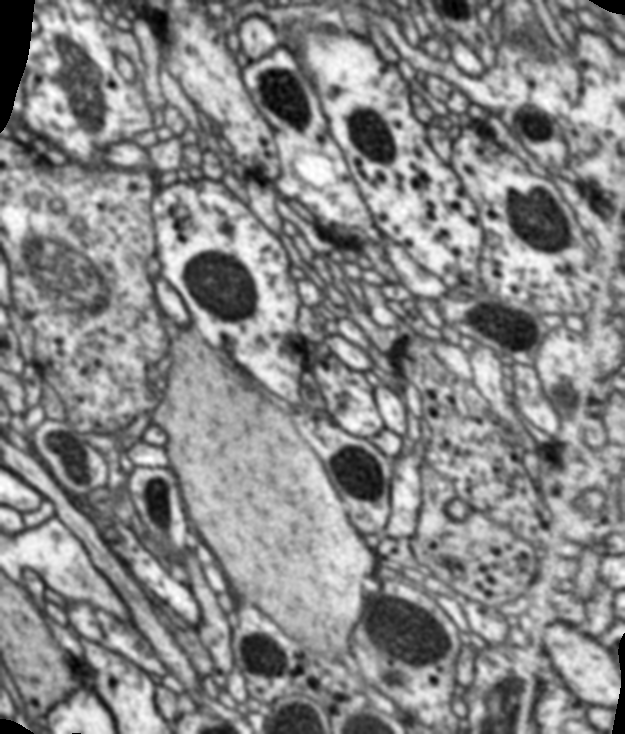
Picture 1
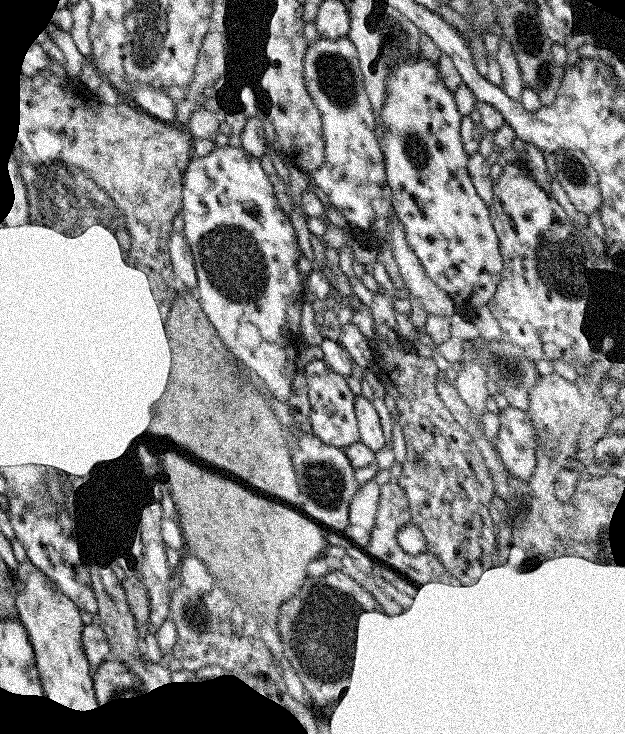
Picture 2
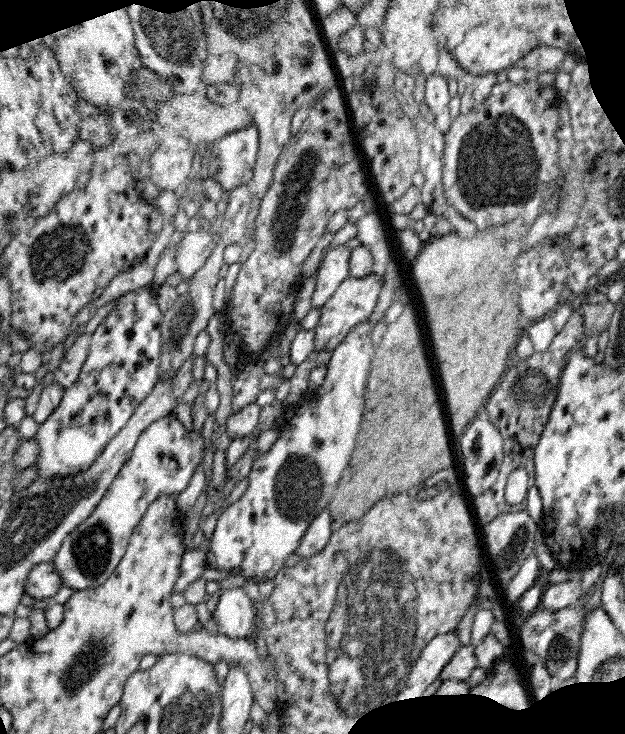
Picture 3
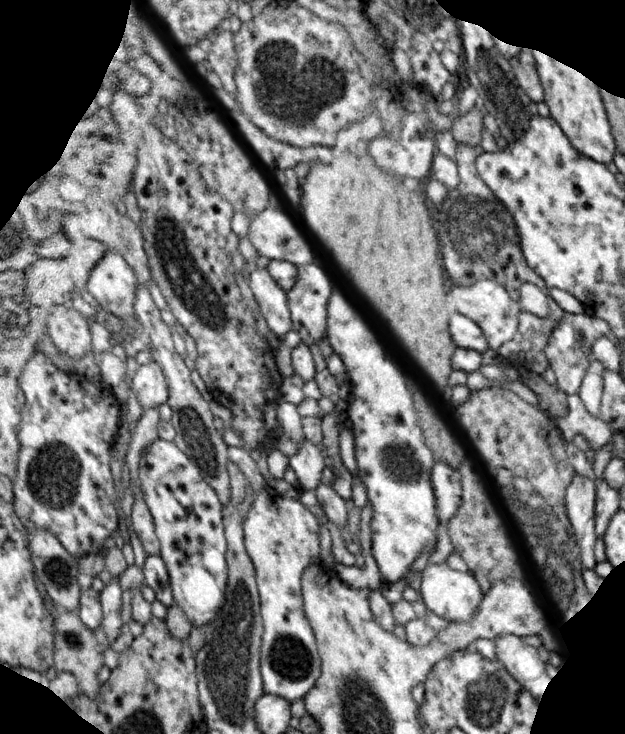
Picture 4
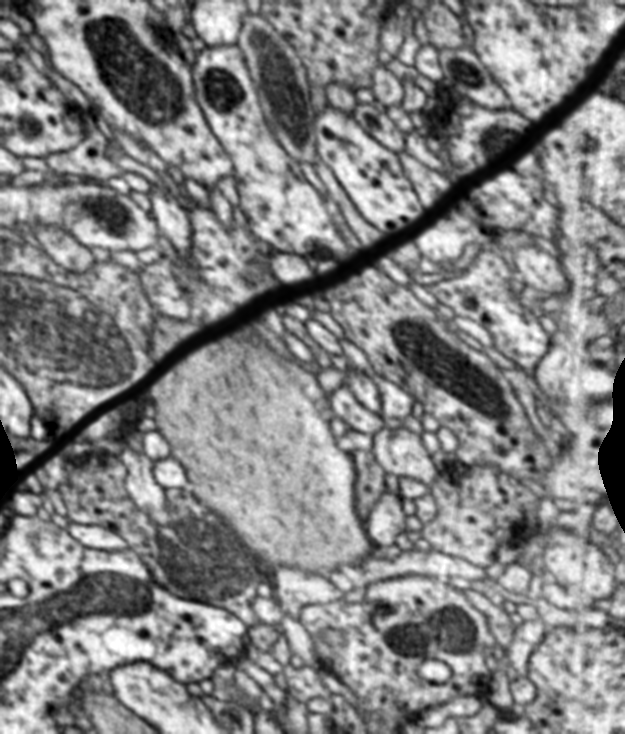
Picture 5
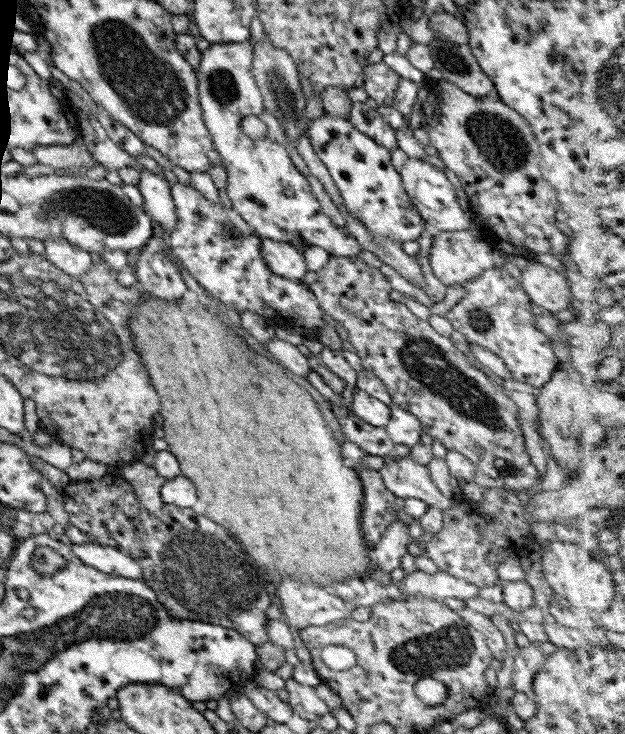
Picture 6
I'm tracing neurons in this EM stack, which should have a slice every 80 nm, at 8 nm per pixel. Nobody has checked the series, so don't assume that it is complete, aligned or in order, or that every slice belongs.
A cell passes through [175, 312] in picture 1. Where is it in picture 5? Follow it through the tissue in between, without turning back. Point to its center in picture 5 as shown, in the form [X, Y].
[168, 299]

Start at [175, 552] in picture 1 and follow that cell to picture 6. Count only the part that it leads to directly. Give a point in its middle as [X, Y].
[147, 481]

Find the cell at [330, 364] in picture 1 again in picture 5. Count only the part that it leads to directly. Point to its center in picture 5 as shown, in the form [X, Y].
[344, 404]

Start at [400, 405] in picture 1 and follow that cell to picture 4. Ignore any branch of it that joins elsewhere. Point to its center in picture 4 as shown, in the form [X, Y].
[269, 297]

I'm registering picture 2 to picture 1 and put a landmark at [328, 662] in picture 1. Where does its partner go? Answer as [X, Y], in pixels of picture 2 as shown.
[259, 639]

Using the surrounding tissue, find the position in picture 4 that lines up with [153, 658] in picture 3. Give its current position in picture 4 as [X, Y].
[416, 684]

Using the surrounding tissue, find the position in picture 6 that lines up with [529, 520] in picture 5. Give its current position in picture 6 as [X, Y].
[534, 539]

